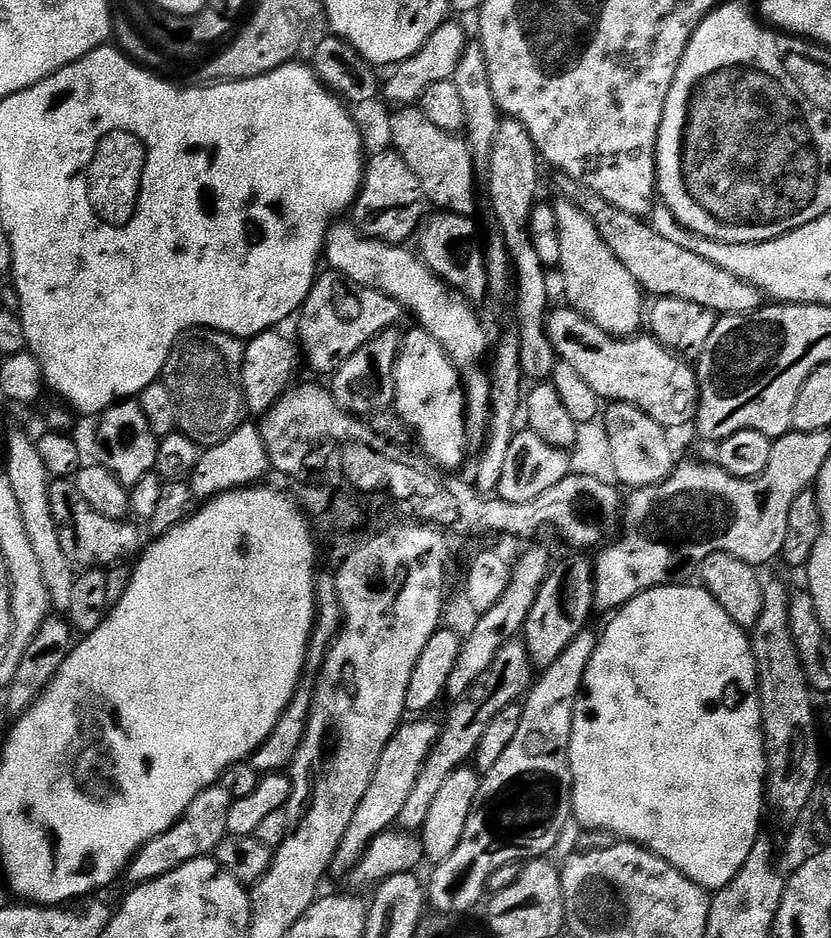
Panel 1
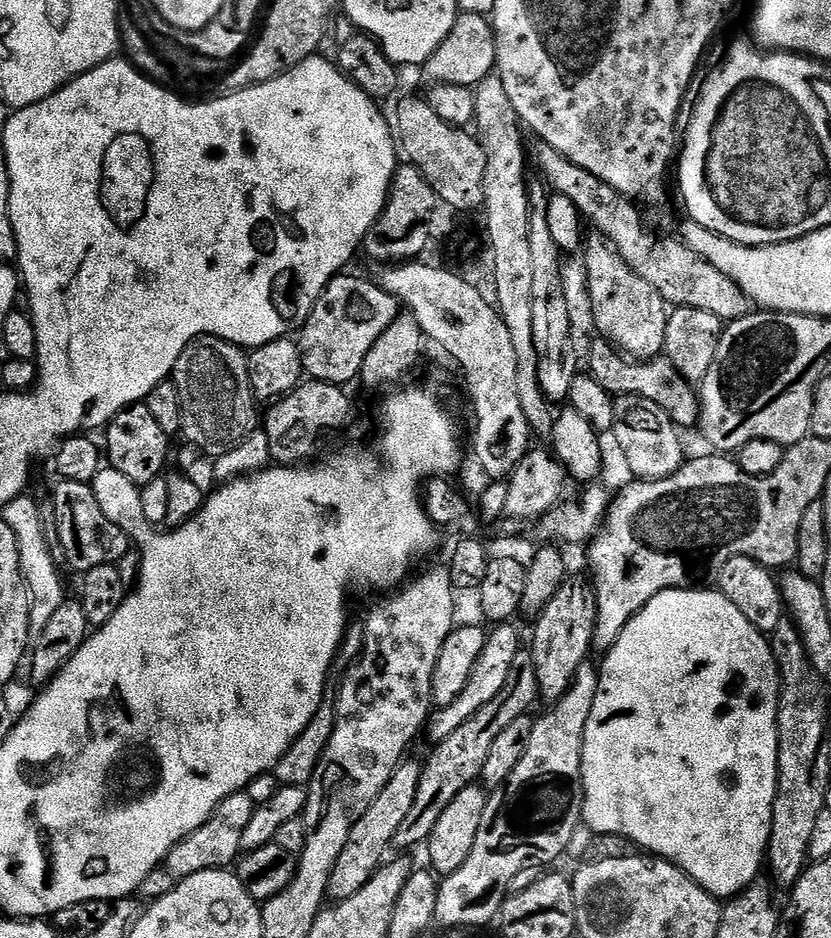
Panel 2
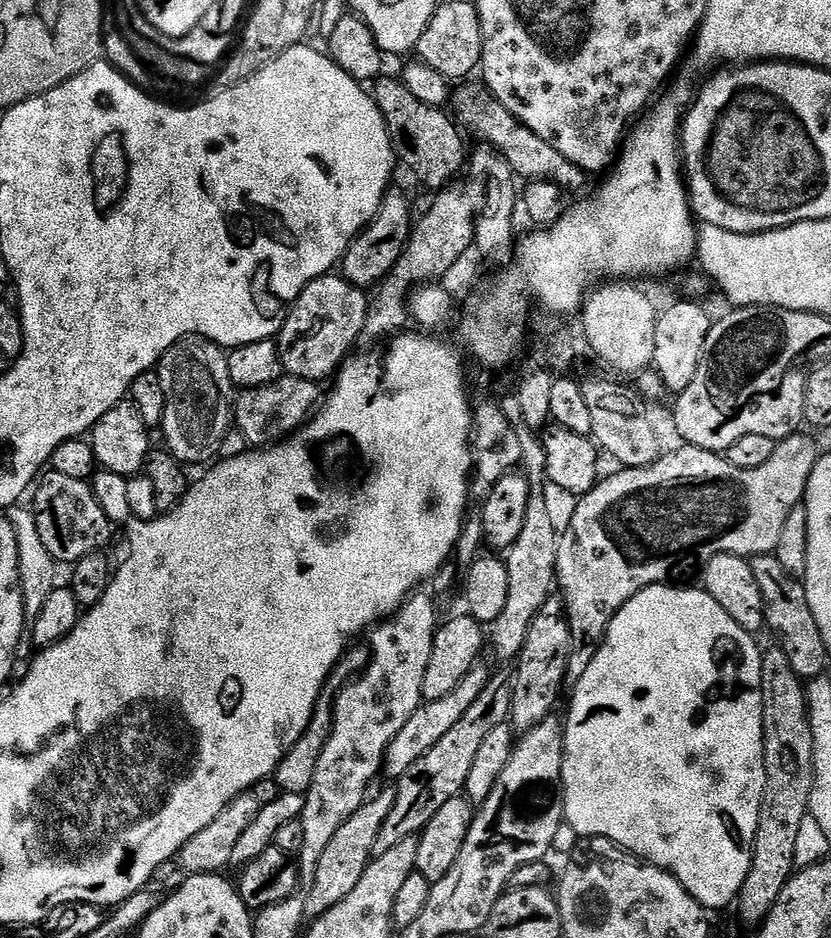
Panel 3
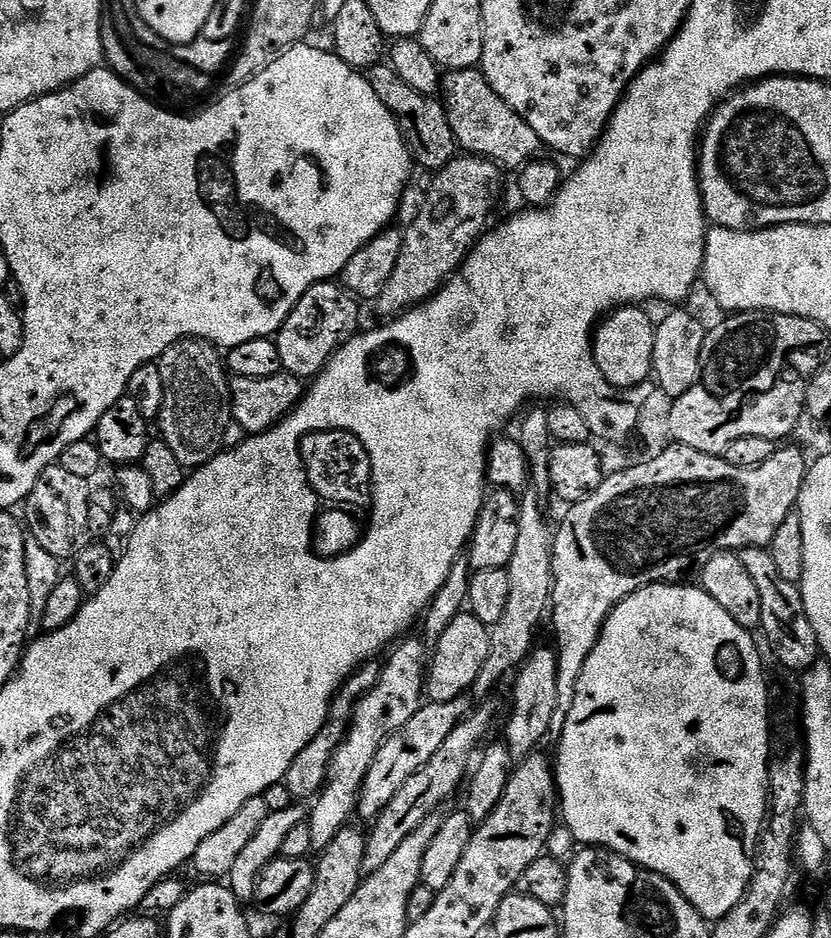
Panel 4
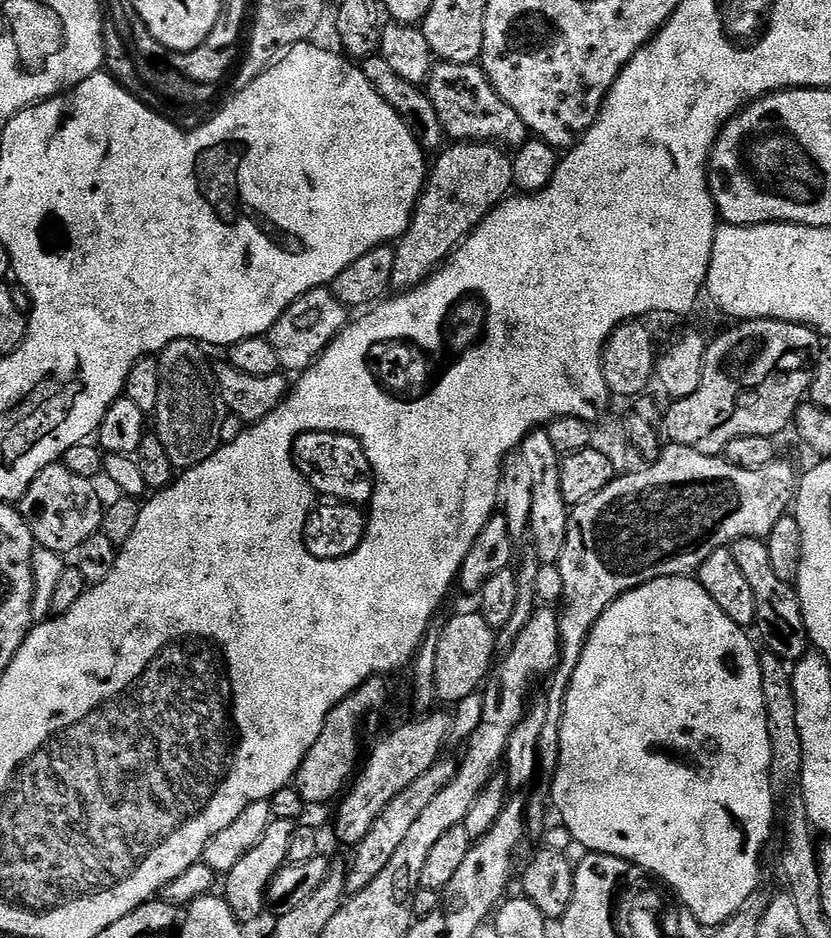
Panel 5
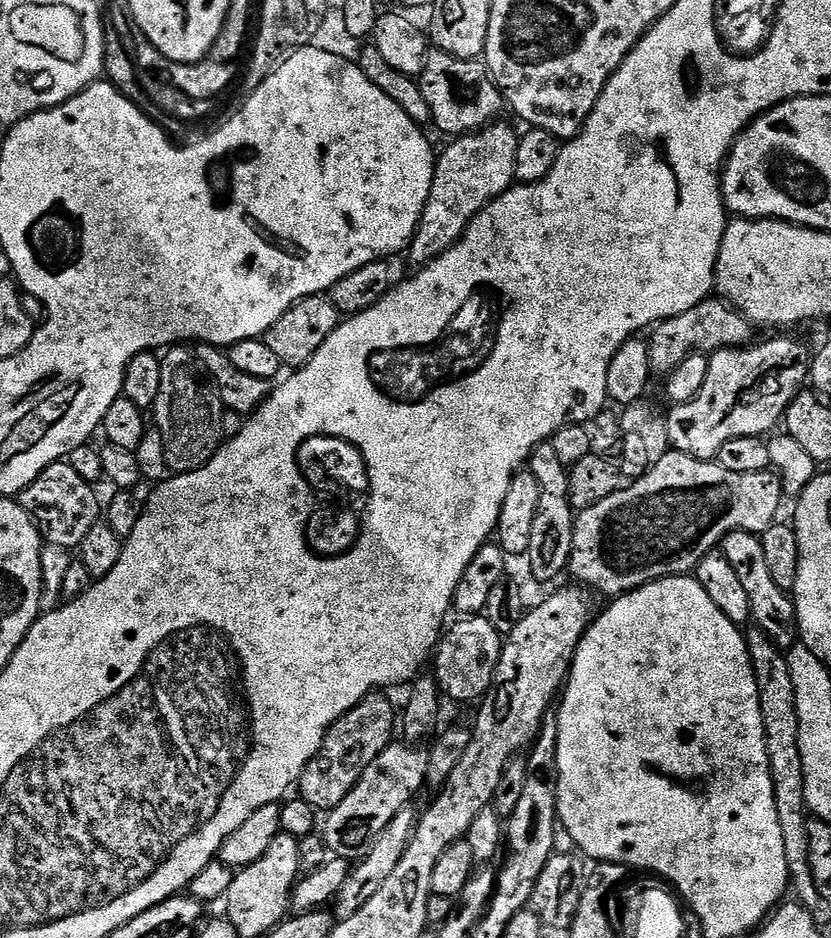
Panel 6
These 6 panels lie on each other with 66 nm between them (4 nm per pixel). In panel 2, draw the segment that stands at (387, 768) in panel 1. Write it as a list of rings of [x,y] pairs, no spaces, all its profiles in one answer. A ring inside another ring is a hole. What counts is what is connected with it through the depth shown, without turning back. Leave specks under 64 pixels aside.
[[[406,760],[397,763],[392,769],[391,778],[384,783],[383,790],[374,798],[374,802],[368,804],[368,809],[352,823],[352,829],[328,875],[326,892],[329,897],[333,896],[333,901],[345,900],[358,894],[358,890],[362,890],[362,886],[376,873],[385,859],[384,851],[388,848],[388,842],[395,839],[396,828],[402,826],[402,822],[408,817],[408,811],[412,809],[421,765],[415,764],[412,760]]]

